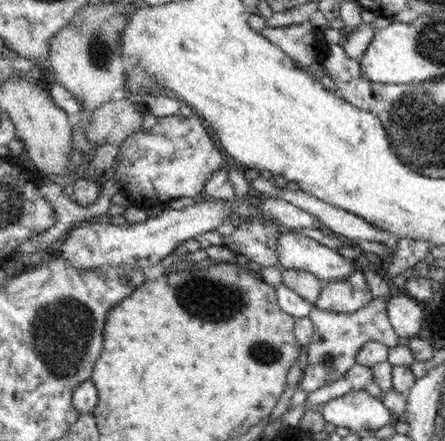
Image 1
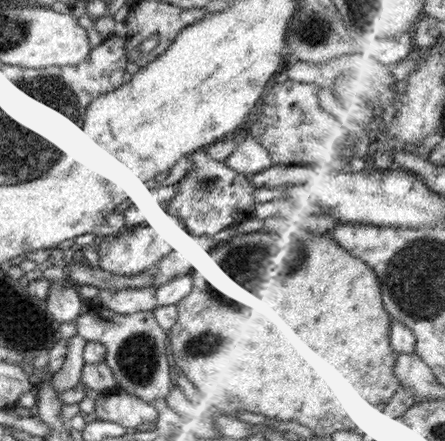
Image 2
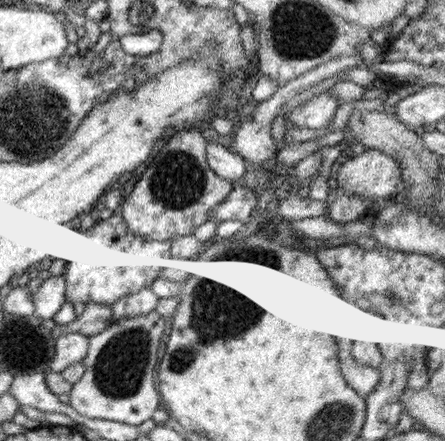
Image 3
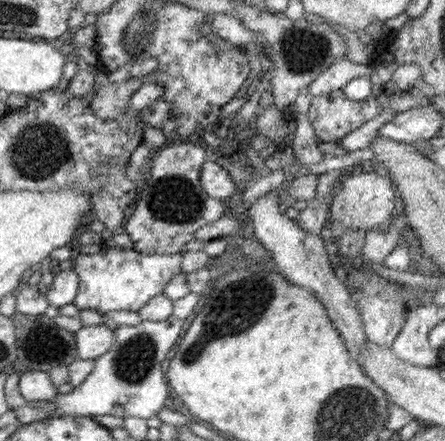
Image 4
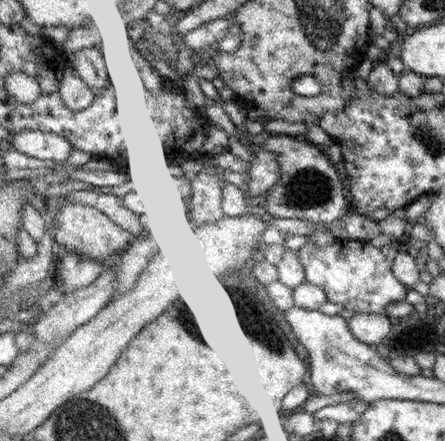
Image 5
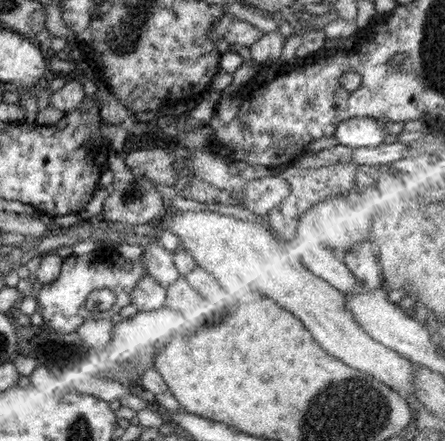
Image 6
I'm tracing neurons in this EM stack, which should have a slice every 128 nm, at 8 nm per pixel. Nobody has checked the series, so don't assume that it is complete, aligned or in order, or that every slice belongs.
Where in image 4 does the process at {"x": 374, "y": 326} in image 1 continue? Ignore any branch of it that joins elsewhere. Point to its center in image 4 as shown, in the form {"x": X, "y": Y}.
{"x": 130, "y": 380}

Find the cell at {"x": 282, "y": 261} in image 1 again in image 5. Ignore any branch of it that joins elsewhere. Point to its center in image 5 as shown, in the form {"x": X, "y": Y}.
{"x": 350, "y": 272}

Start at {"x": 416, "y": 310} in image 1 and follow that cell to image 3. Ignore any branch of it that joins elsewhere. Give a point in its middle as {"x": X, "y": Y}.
{"x": 48, "y": 301}

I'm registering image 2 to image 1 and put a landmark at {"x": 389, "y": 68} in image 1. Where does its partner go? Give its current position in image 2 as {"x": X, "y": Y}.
{"x": 72, "y": 54}

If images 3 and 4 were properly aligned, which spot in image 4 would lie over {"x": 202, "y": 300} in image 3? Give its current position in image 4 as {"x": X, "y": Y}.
{"x": 213, "y": 301}

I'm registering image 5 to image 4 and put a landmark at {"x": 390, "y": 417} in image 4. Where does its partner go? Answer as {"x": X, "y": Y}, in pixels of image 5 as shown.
{"x": 53, "y": 434}

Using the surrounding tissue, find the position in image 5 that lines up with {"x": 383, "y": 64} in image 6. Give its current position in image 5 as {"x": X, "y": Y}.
{"x": 37, "y": 80}

